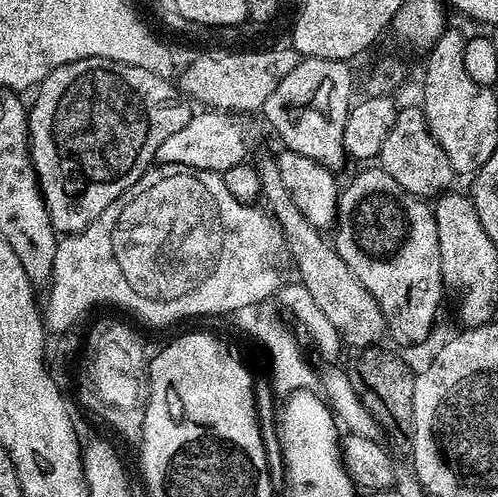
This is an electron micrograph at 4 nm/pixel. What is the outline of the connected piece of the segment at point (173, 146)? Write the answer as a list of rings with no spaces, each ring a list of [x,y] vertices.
[[[201,109],[194,114],[179,133],[171,133],[163,145],[159,145],[156,162],[158,164],[187,165],[204,171],[223,173],[231,165],[246,162],[249,156],[249,131],[240,114],[228,111]]]

